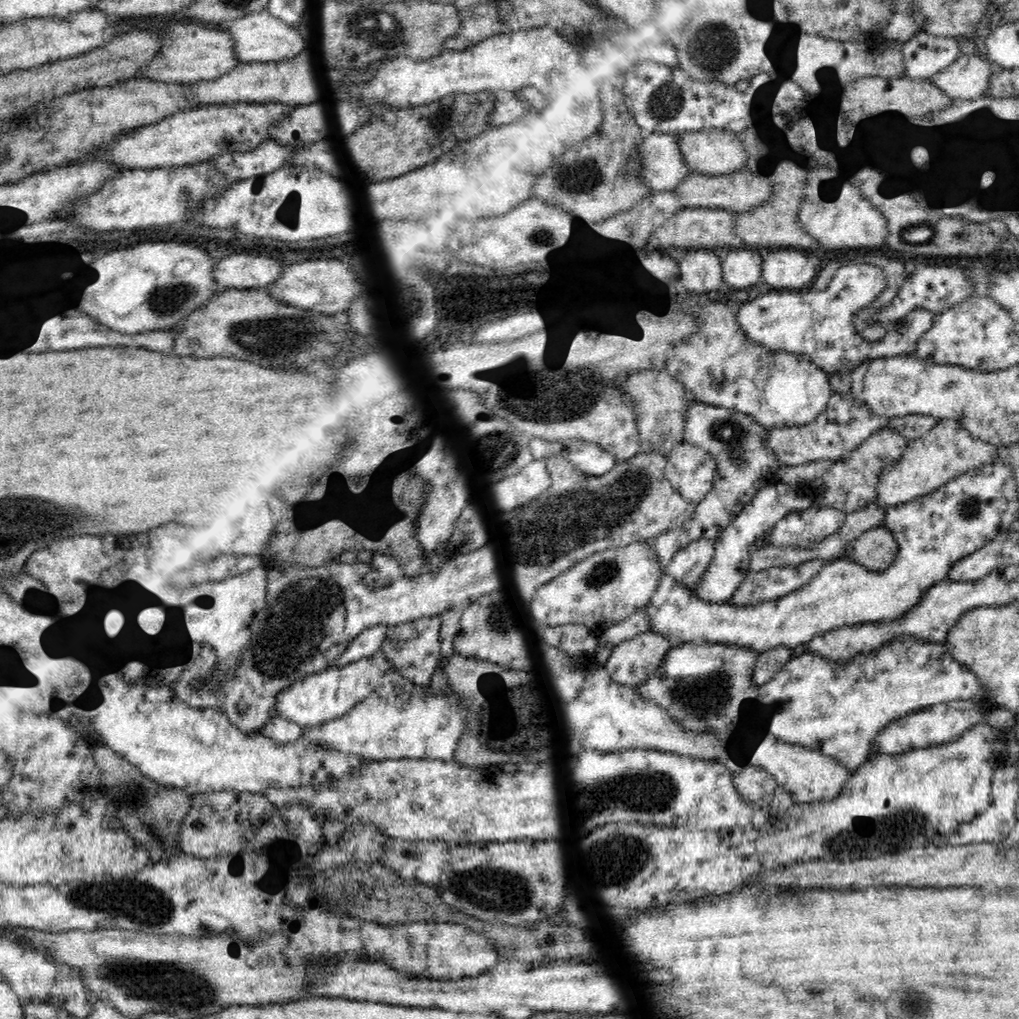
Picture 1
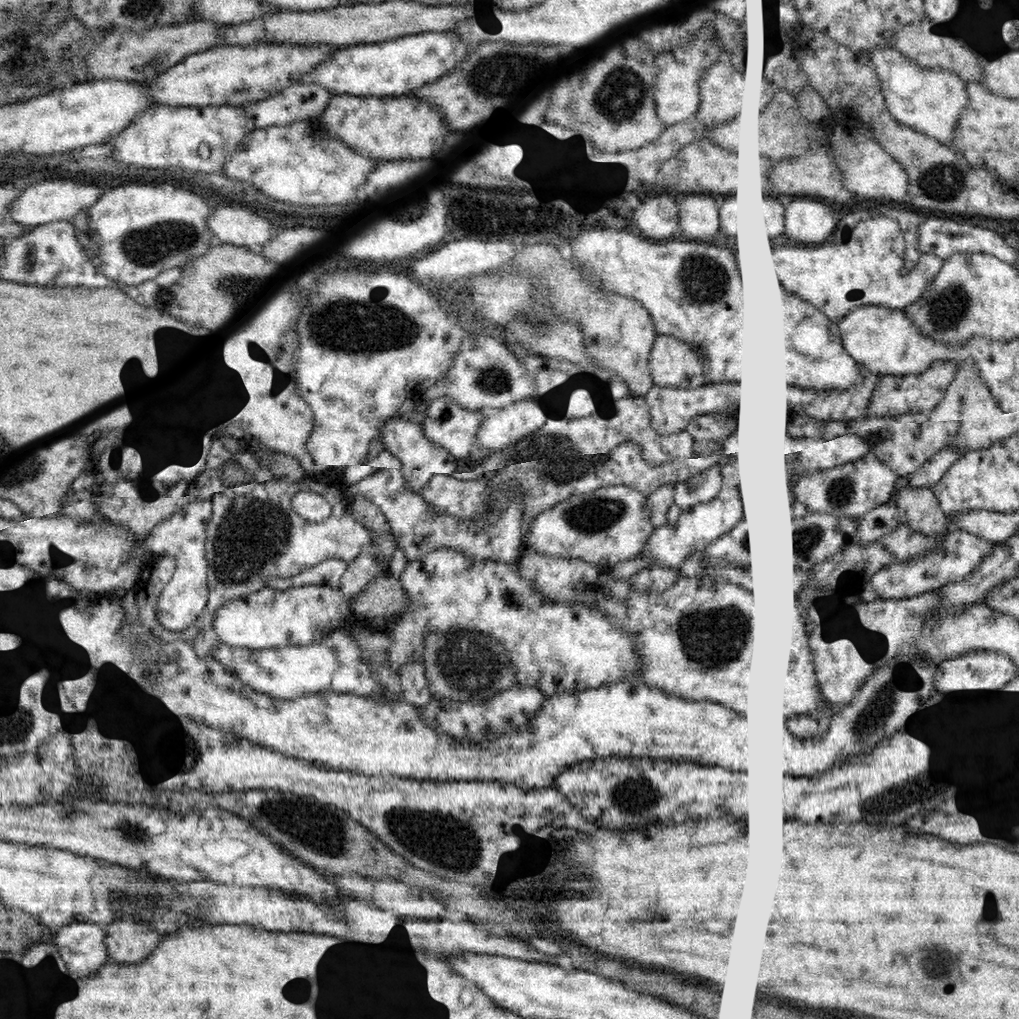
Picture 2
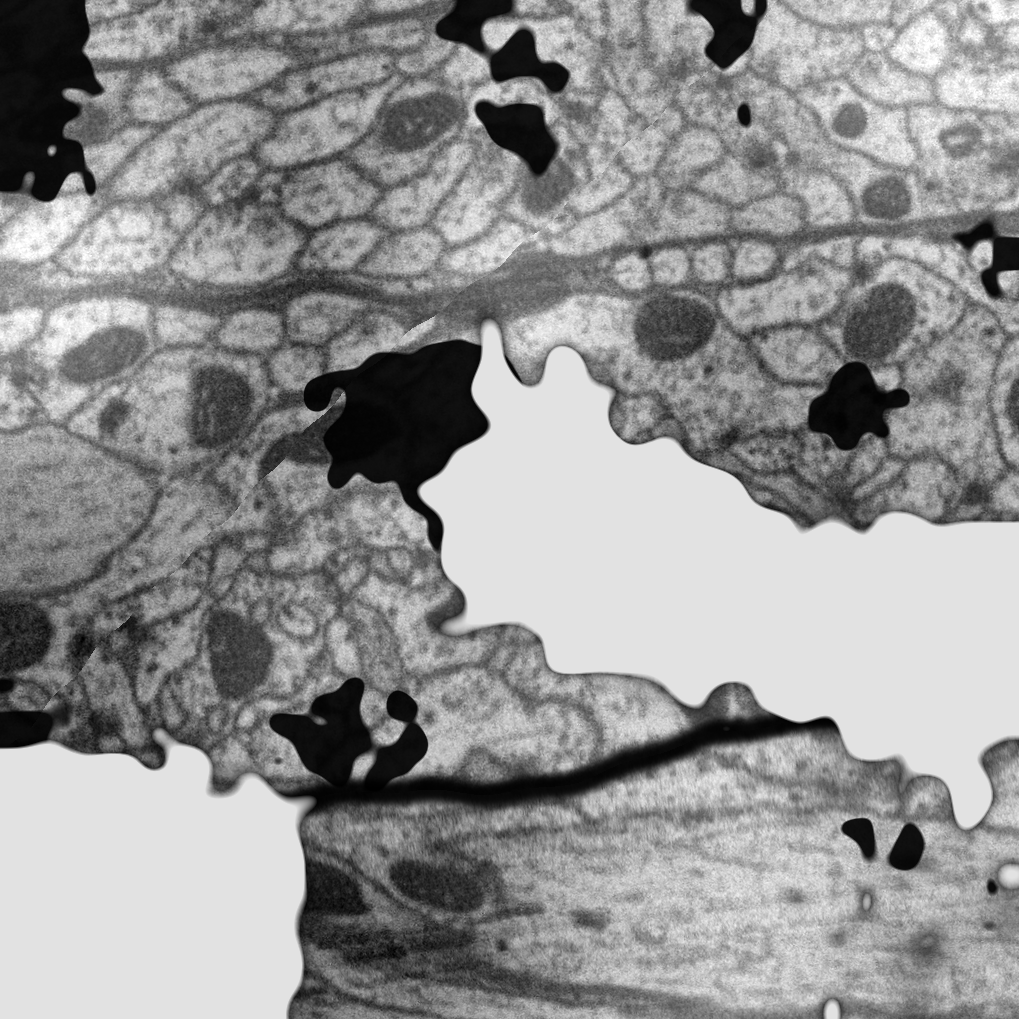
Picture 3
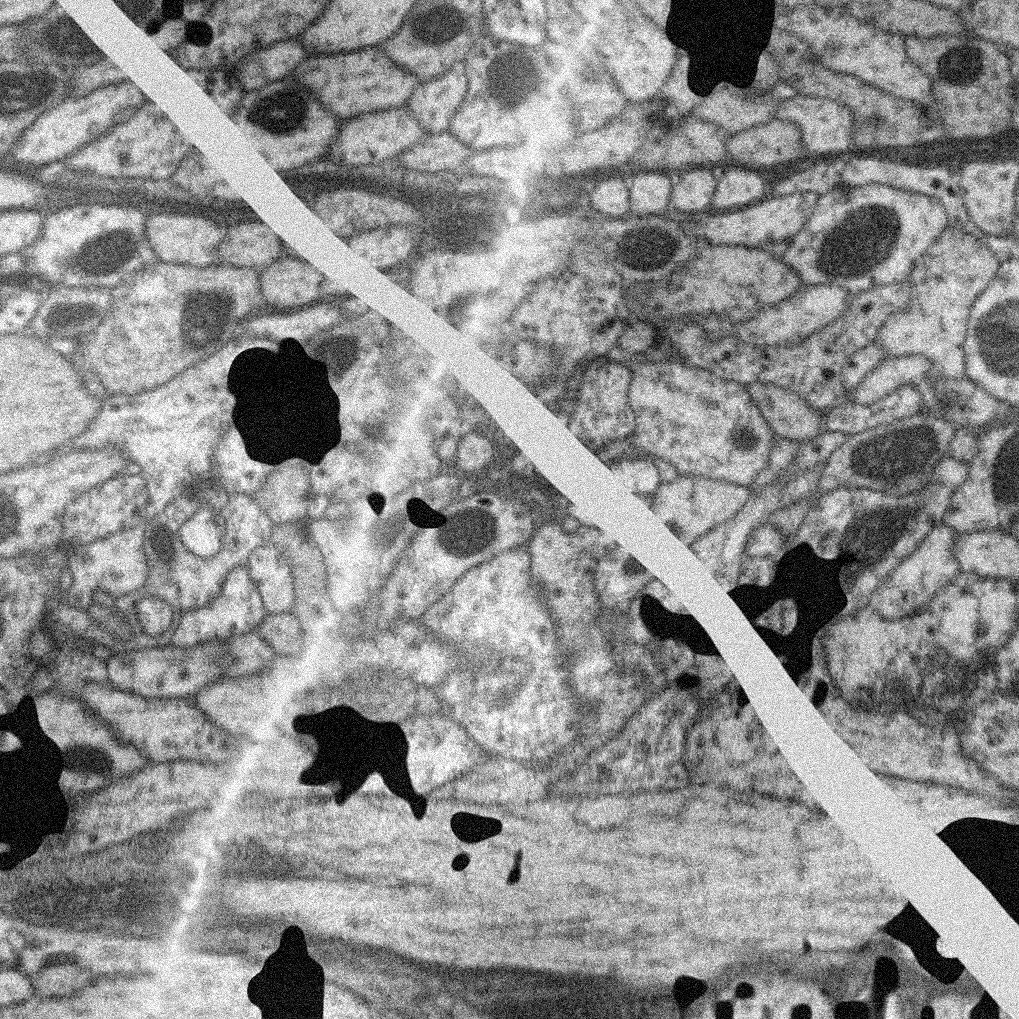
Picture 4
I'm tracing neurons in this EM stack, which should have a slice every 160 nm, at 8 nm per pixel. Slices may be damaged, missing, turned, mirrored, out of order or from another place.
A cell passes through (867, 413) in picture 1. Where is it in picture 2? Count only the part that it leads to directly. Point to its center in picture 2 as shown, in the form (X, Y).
(670, 408)

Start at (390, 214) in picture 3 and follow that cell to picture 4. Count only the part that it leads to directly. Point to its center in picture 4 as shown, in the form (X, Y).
(433, 105)

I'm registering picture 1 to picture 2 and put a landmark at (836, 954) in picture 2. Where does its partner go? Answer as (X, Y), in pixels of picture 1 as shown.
(797, 1004)

